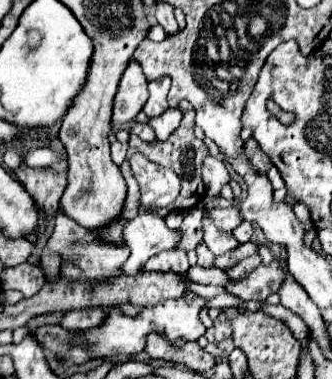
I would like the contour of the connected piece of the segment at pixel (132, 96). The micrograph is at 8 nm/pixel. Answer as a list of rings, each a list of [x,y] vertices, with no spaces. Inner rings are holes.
[[[131,60],[127,70],[123,72],[123,78],[119,82],[119,90],[115,96],[113,106],[113,124],[121,126],[131,122],[147,102],[147,78],[141,70],[141,64],[137,60]]]

